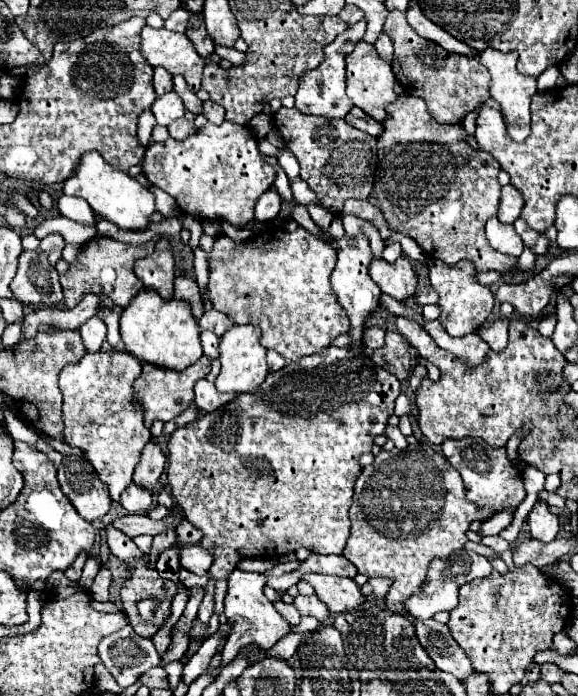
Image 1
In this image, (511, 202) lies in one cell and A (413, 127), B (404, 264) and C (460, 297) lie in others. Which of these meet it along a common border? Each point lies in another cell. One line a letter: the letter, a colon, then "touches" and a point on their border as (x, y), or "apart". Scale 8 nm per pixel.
A: touches (498, 201)
B: apart
C: apart

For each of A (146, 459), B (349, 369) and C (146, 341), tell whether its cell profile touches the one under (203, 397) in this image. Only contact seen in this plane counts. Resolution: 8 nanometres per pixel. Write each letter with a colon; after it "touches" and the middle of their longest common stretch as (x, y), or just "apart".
A: apart
B: touches (219, 406)
C: apart

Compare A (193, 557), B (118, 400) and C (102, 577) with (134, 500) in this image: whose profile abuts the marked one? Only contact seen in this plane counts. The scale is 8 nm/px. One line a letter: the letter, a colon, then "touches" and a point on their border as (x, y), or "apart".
A: apart
B: touches (122, 491)
C: apart

